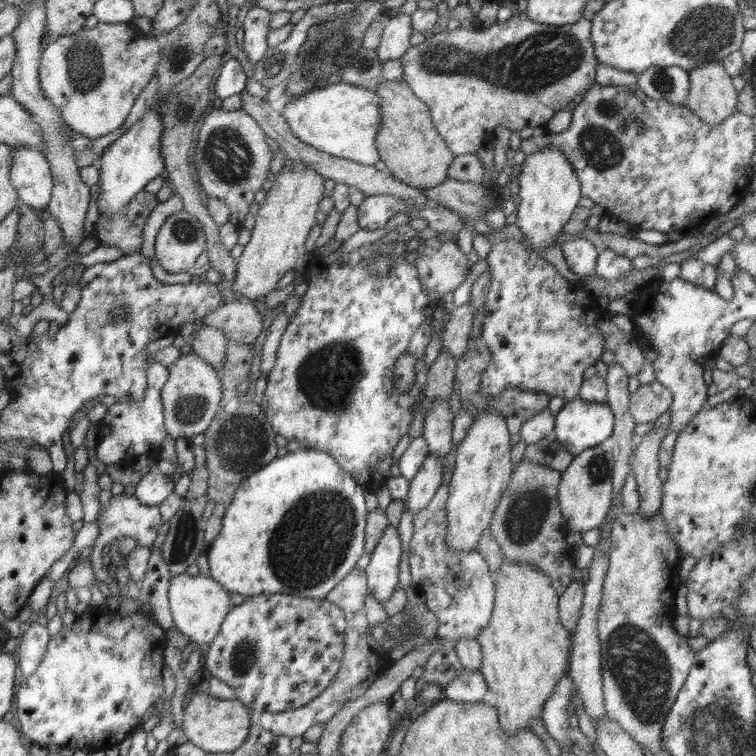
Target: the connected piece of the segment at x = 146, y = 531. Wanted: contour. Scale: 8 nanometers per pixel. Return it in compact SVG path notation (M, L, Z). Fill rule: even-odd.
M124 492L121 495L112 496L107 504L101 505L96 523L98 523L100 536L98 536L98 540L96 540L92 549L86 553L86 557L90 564L94 564L94 570L102 570L103 568L98 568L98 562L100 562L98 558L100 558L103 548L107 544L110 544L115 538L128 536L133 538L137 547L152 549L152 544L156 544L158 529L163 524L163 520L159 507L142 504L135 495L130 496Z

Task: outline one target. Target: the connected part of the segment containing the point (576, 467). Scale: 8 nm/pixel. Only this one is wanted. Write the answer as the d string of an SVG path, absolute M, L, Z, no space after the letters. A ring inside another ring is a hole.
M600 445L573 456L569 467L561 473L558 500L561 515L569 531L585 533L600 528L607 518L613 502L613 468L615 462L611 452L604 452Z

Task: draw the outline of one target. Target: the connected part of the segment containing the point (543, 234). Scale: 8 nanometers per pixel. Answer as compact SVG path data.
M546 147L543 151L526 155L524 162L521 164L518 182L520 186L520 206L516 210L517 219L515 224L526 236L522 239L522 242L526 247L530 244L534 248L558 246L558 244L554 244L554 239L556 236L563 234L563 228L566 226L572 212L578 208L582 197L581 182L578 180L576 172L574 172L568 159L556 147Z

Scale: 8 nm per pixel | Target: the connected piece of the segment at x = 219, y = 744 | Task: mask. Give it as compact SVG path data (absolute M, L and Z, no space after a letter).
M193 691L188 706L183 708L182 730L186 740L206 752L225 753L240 748L248 738L256 714L250 714L238 699L217 699L208 693Z

